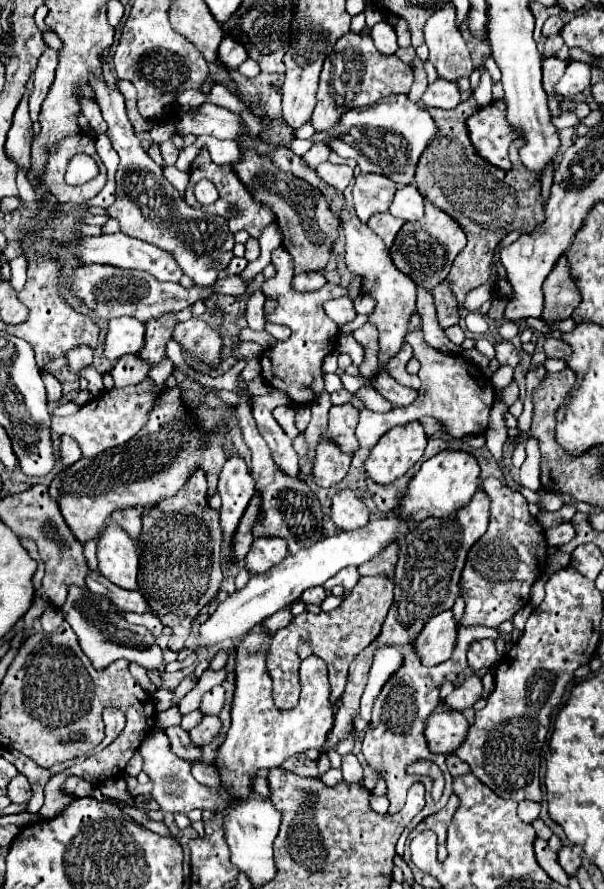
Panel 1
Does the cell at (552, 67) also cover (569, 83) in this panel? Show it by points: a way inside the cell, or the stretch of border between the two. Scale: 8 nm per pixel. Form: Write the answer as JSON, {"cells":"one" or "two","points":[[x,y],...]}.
{"cells":"two","points":[[553,96],[554,84],[556,84],[556,82],[558,82],[558,80],[562,78],[564,72],[566,71],[566,68],[568,67],[568,64]]}

